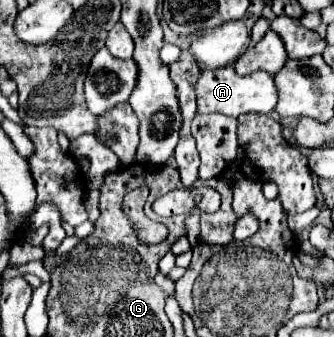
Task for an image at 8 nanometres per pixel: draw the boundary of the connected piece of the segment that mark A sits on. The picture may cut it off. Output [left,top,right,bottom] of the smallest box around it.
[195,65,277,117]

